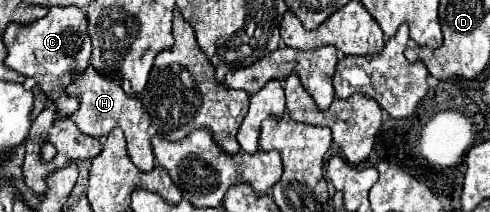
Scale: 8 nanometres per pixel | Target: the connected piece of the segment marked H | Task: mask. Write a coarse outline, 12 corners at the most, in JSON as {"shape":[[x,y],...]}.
{"shape":[[94,71],[66,87],[80,99],[72,115],[84,135],[114,127],[126,135],[128,157],[152,171],[150,117],[114,79]]}

